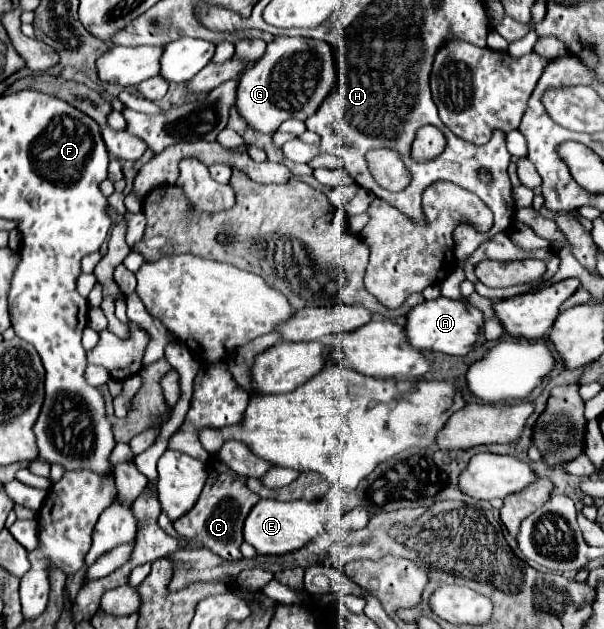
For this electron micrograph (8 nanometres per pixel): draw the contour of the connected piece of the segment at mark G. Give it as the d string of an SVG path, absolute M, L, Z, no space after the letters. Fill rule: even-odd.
M275 37L263 57L241 73L235 107L243 119L261 133L273 133L285 119L305 121L335 87L335 63L329 43L303 37Z

